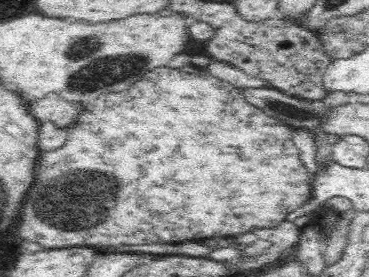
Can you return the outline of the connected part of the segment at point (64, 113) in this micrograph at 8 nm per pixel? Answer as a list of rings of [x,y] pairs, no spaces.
[[[44,97],[32,105],[28,105],[28,113],[32,115],[32,119],[36,119],[38,124],[51,123],[56,129],[65,129],[77,119],[79,107],[72,107],[74,103],[66,103],[61,99],[52,97]]]

